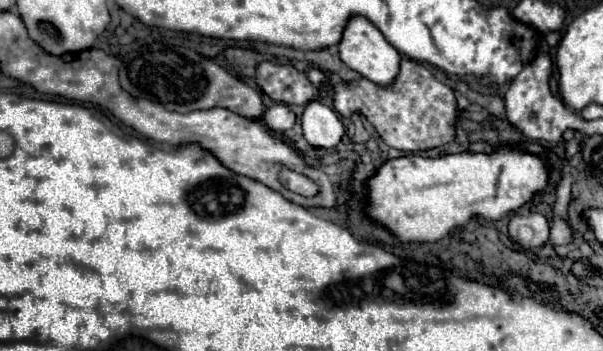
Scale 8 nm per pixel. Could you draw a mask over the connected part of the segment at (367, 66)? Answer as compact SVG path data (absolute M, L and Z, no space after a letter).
M355 16L349 20L343 38L339 42L341 50L341 60L355 72L359 72L363 78L387 88L395 82L399 74L399 64L401 64L401 54L385 40L385 36L363 16Z

